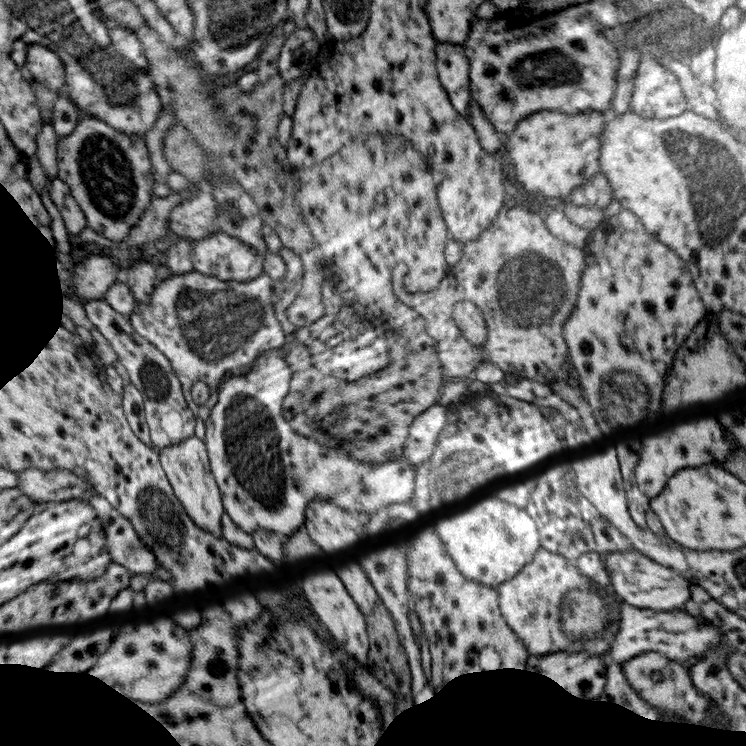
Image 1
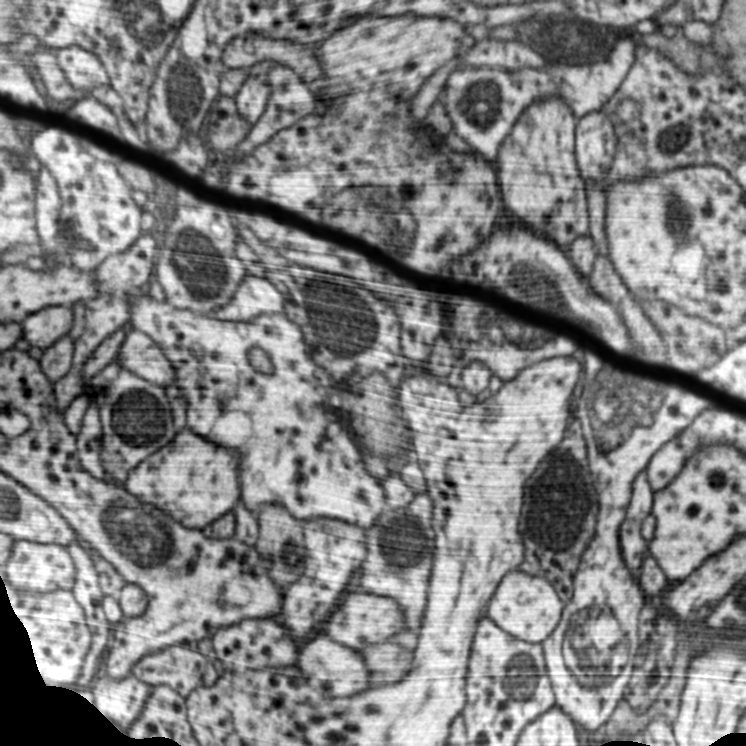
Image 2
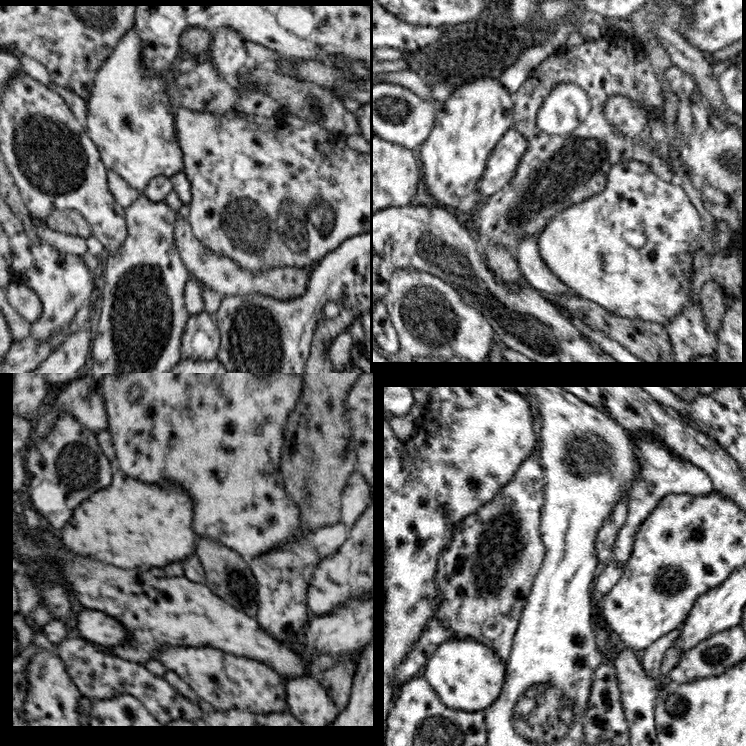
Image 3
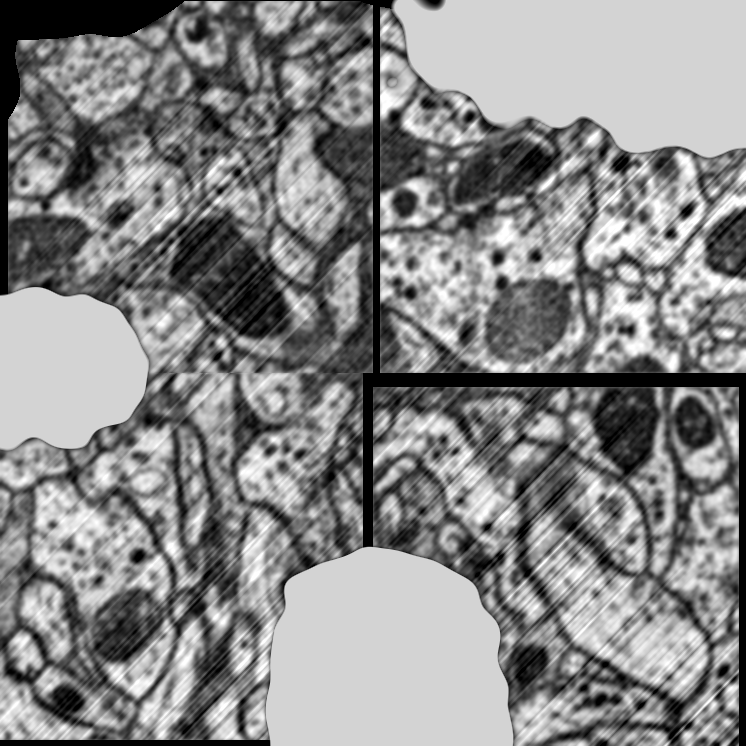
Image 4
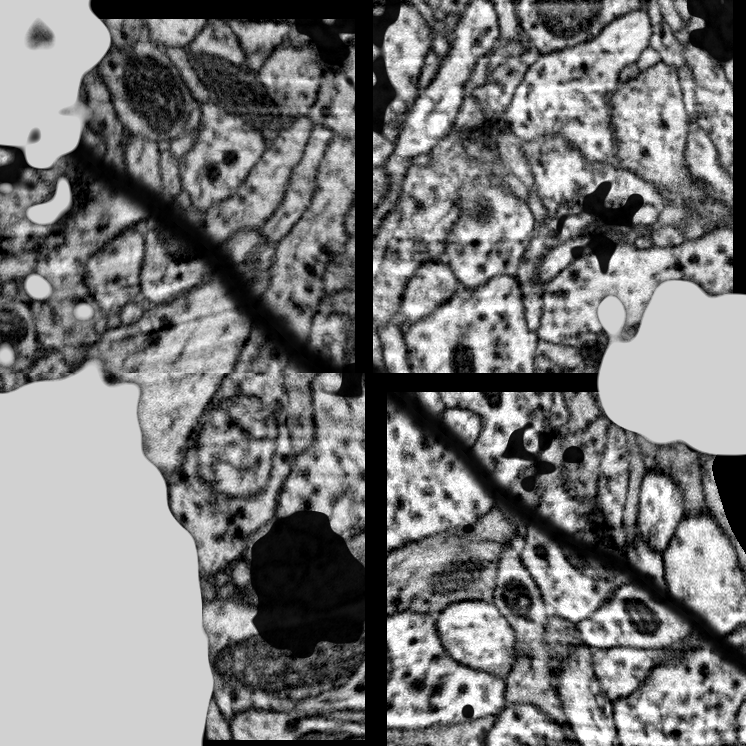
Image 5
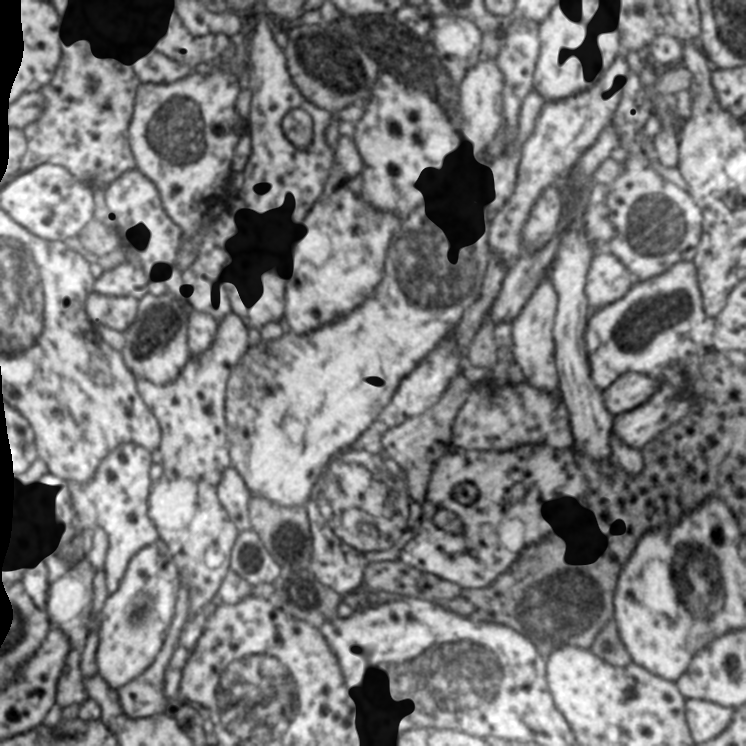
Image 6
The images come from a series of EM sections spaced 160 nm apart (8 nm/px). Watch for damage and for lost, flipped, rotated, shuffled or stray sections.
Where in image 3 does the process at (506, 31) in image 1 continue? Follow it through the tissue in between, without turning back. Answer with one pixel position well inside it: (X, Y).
(397, 116)

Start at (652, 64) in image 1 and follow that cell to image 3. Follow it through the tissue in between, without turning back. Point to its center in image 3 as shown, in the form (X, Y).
(502, 161)

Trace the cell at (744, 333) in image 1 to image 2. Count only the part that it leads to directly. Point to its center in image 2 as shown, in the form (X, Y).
(691, 345)

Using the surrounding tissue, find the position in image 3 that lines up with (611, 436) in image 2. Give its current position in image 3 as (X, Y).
(575, 493)

